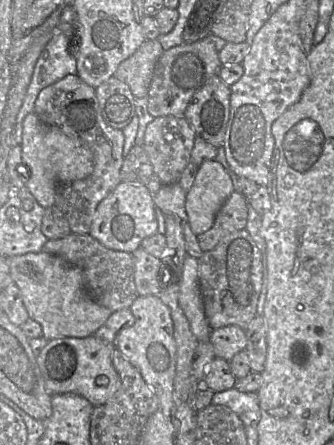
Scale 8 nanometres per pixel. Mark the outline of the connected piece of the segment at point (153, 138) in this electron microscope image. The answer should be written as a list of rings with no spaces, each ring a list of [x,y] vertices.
[[[184,116],[156,117],[147,125],[143,148],[150,160],[154,174],[163,185],[178,183],[182,172],[191,162],[191,151],[195,139],[195,131]]]

